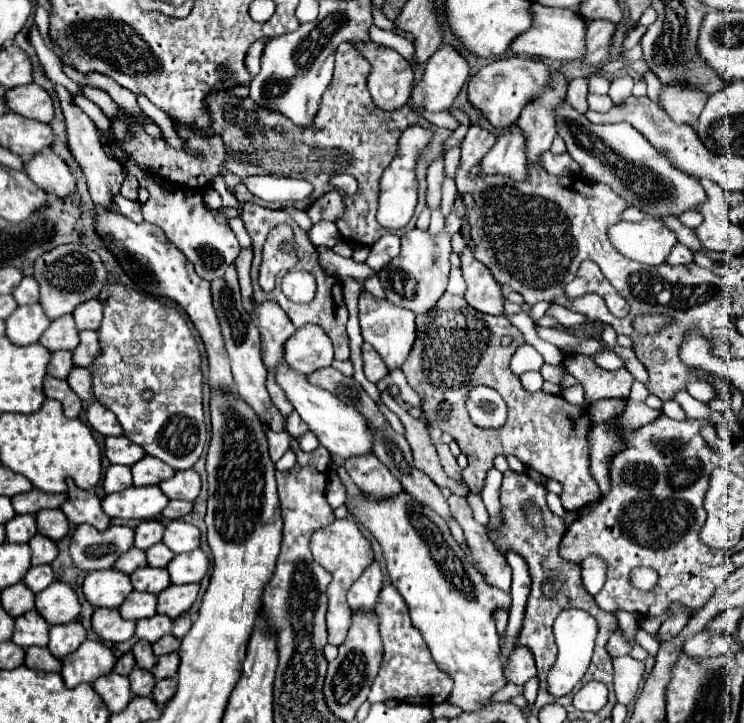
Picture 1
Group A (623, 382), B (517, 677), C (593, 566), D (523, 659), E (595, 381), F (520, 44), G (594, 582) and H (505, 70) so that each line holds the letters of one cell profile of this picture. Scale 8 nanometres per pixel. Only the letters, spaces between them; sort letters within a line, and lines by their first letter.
A E
B D
C G
F
H

